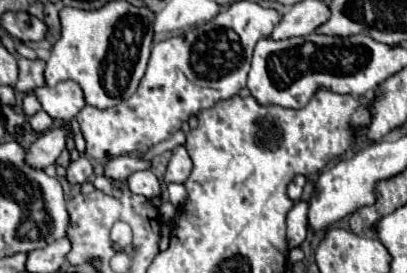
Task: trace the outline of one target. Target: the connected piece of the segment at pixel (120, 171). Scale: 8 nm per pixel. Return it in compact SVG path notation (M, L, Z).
M137 154L117 156L117 158L111 158L105 164L103 176L109 178L109 180L125 180L131 172L135 172L135 170L147 170L147 168L149 168L149 162L141 160Z

